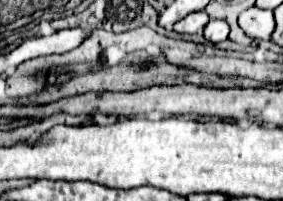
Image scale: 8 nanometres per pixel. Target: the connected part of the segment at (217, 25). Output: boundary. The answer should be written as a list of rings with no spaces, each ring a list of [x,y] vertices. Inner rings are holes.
[[[212,19],[204,29],[204,37],[212,43],[220,43],[228,39],[228,33],[230,33],[230,27],[226,25],[226,21],[220,21],[220,19]]]

